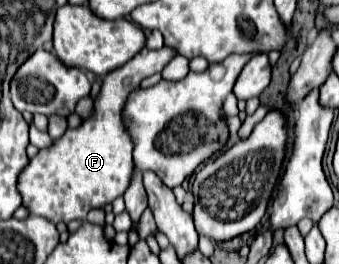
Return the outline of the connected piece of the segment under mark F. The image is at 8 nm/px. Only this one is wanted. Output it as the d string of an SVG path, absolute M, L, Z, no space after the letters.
M170 46L160 50L144 48L126 62L126 66L104 76L102 90L94 100L94 116L88 122L82 122L80 128L68 128L62 138L54 140L52 148L40 150L22 172L18 190L24 206L30 208L30 214L44 216L54 222L70 222L76 218L84 220L92 208L104 208L124 194L134 162L132 142L126 138L126 130L122 130L122 102L126 102L128 94L138 88L144 78L162 72L174 56L178 56L178 52Z

